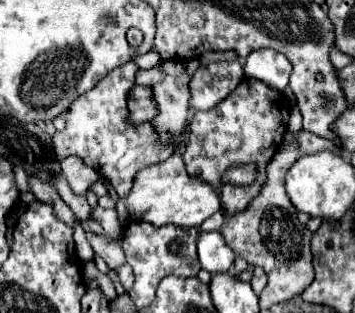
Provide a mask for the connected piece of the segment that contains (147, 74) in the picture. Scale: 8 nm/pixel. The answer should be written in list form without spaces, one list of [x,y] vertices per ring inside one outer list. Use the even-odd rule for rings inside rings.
[[[155,67],[155,69],[141,69],[137,73],[137,83],[139,85],[155,85],[155,83],[161,83],[163,81],[163,69],[161,67]]]

